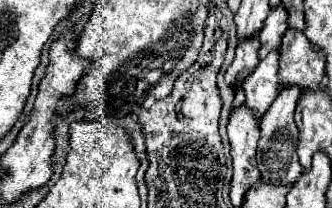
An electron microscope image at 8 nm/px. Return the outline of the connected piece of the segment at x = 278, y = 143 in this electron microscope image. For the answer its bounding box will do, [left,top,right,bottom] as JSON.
[257,87,303,187]

